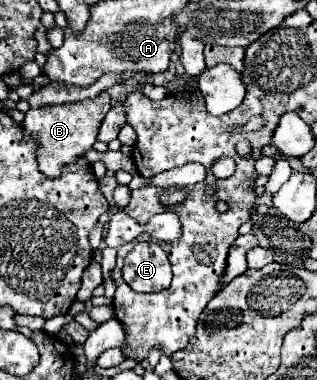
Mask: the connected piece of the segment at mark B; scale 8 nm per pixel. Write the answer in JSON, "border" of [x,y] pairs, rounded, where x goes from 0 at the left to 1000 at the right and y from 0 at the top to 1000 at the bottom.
{"border":[[[322,242],[297,263],[259,263],[233,274],[139,279],[126,289],[88,289],[76,311],[76,347],[120,374],[120,447],[145,468],[183,468],[208,432],[233,432],[303,374],[309,337],[347,284],[341,242]]]}

